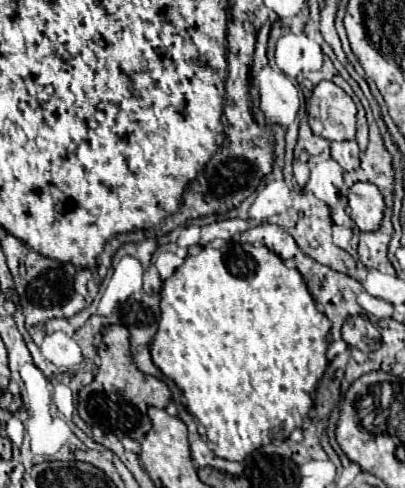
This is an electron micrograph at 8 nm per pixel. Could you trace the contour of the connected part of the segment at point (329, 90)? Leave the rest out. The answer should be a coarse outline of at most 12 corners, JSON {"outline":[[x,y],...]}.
{"outline":[[333,82],[309,98],[309,126],[329,142],[355,140],[357,106]]}

